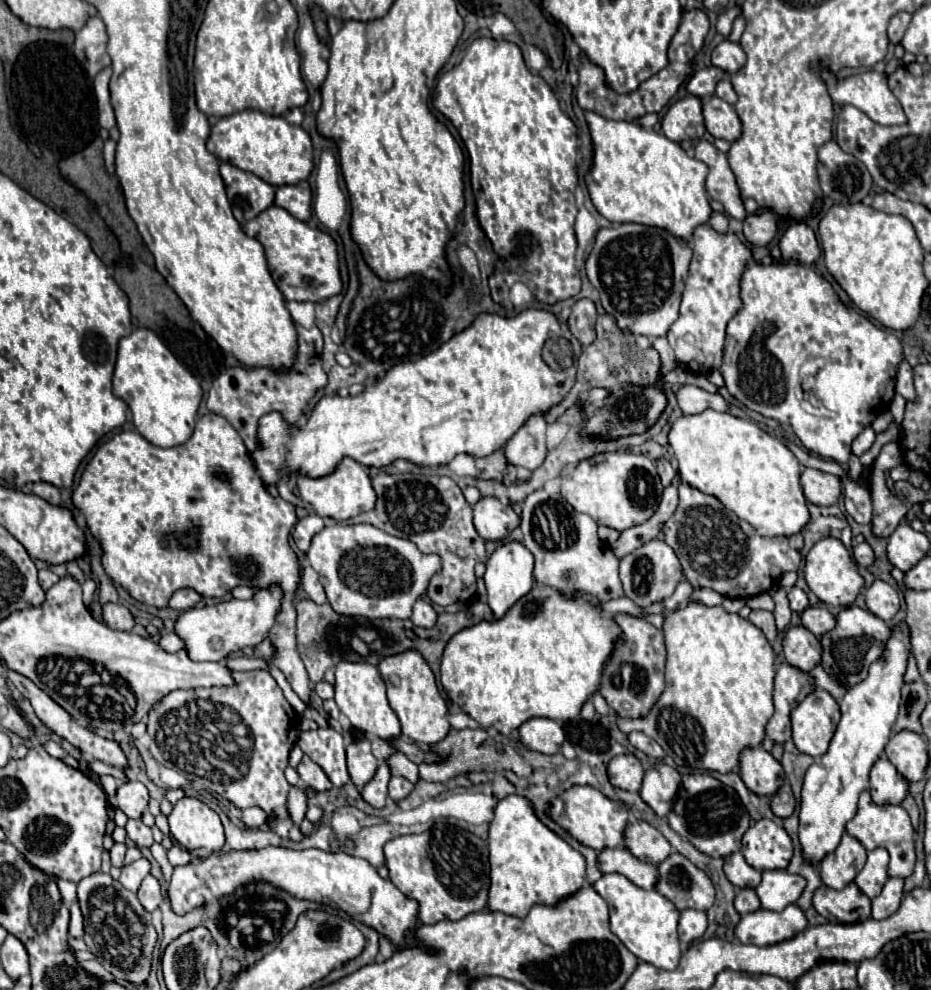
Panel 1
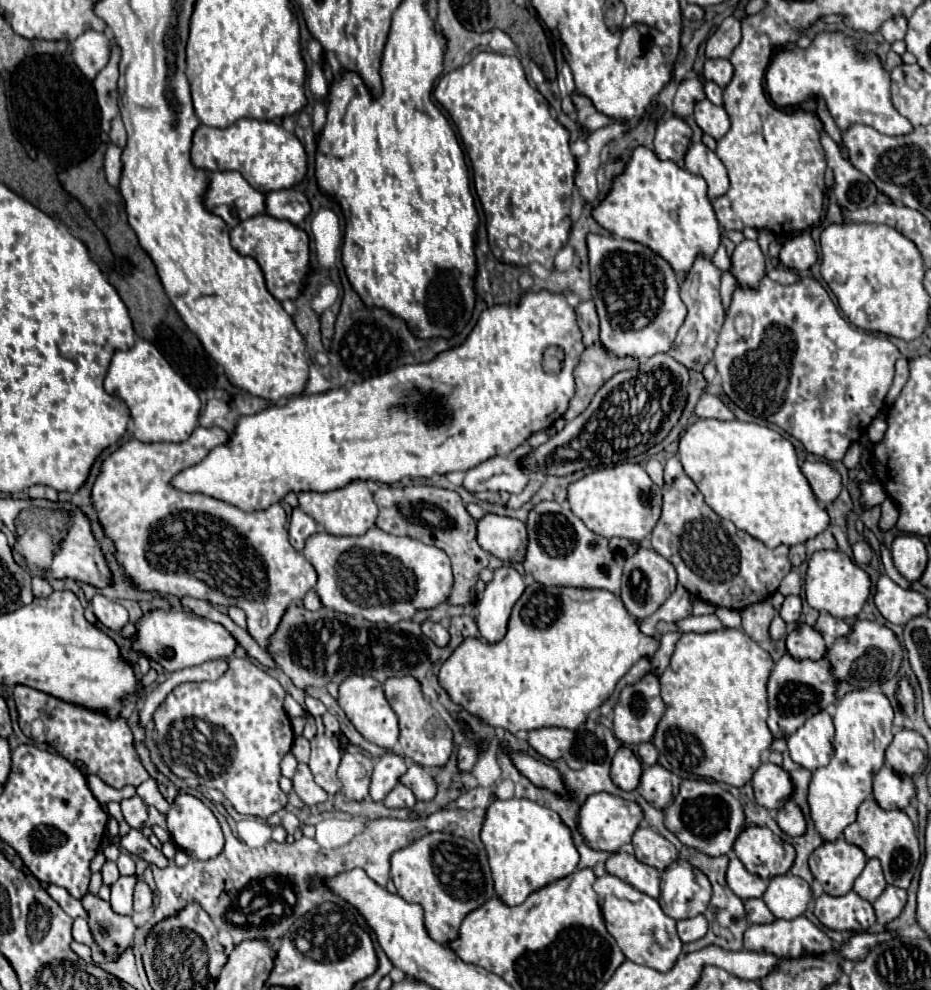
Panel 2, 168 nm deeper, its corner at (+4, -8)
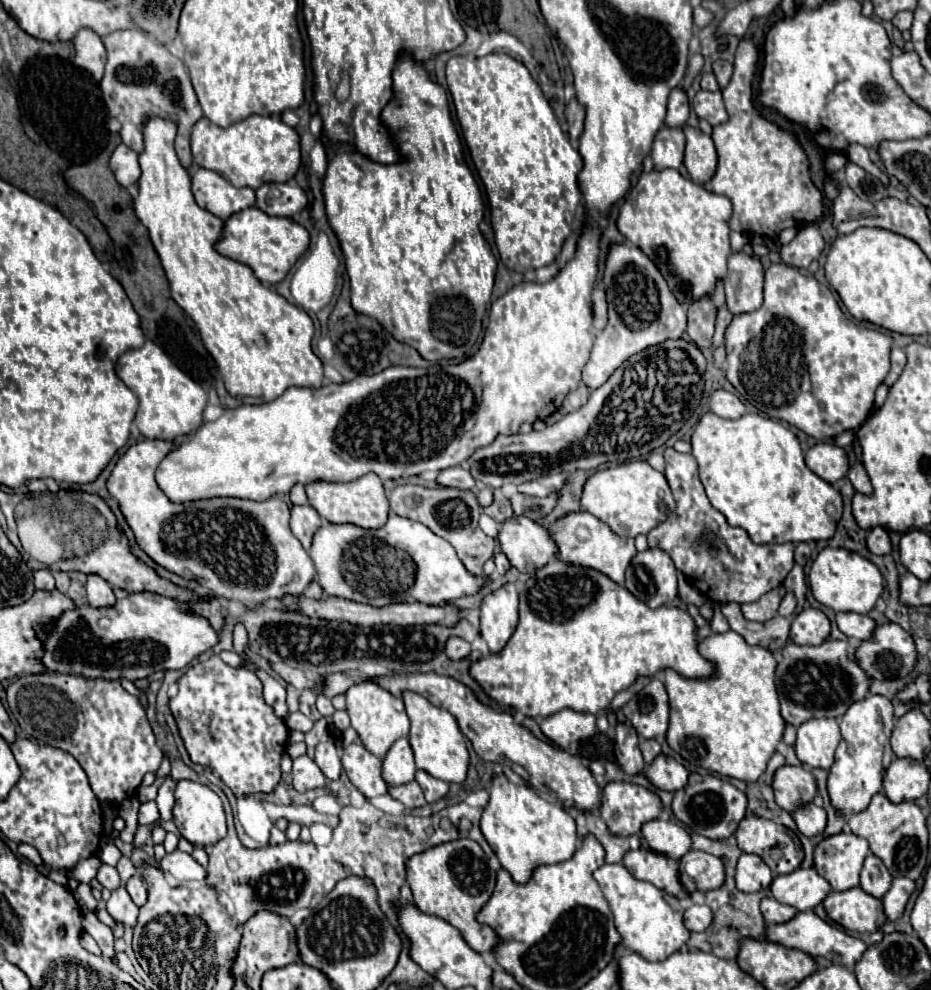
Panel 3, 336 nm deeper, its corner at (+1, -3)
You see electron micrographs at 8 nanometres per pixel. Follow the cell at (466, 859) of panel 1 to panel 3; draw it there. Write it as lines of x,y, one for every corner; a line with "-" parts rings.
454,839
454,841
448,841
448,843
428,847
426,851
420,851
420,853
408,857
408,861
406,861
406,881
412,889
412,897
414,897
414,903
416,903
418,909
422,909
424,913
442,917
452,927
456,927
470,949
474,949
478,953
492,951
492,947
496,945
498,939
490,929
486,929
484,925
480,925
476,921
476,913
484,907
484,903
490,899
490,895
494,891
496,871
490,867
490,861
488,861
484,849
476,841
472,841
472,839

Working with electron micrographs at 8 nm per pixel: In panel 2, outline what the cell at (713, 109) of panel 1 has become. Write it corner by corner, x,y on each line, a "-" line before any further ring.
707,100
695,104
693,116
695,116
697,126
699,126
705,134
713,136
715,140
723,138
723,136
727,134
727,130
731,128
729,116
727,116
727,112
723,110
723,106
715,106
715,104
707,102

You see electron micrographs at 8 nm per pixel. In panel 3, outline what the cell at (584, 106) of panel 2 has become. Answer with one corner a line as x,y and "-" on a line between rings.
572,99
568,103
568,107
566,107
568,135
570,135
572,143
576,143
576,139
582,135
582,131
584,131
584,119
586,119
586,109
576,99

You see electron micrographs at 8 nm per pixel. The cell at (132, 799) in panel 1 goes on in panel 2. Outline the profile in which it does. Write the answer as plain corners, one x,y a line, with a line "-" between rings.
139,796
123,800
121,810
123,810
125,820
129,822
131,828
143,828
145,820
147,820
147,806
143,804
143,800

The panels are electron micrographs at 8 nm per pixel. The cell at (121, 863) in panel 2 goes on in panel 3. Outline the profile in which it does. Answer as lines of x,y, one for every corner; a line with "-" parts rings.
122,857
120,861
118,861
118,865
116,865
116,869
118,869
118,873
120,873
120,879
126,883
134,873
136,873
136,867
132,865
132,861
128,859
128,857

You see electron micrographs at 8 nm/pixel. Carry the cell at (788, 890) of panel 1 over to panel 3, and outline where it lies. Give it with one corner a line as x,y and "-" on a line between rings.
794,869
794,873
776,875
770,885
770,895
798,911
808,911
822,903
830,893
830,885
816,869

